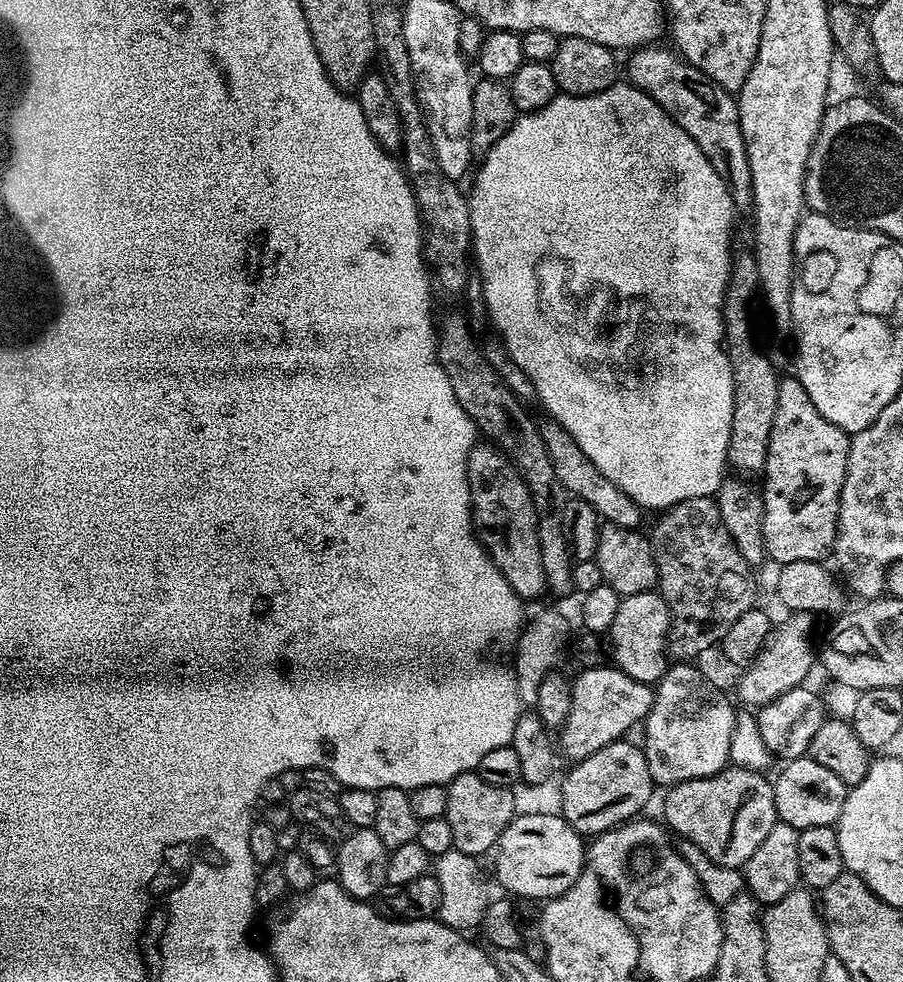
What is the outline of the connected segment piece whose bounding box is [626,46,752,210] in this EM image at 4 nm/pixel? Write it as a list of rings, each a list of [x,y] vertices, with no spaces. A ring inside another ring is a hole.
[[[641,46],[631,53],[628,60],[627,83],[642,90],[664,108],[672,118],[706,154],[706,158],[718,170],[718,174],[732,191],[732,202],[737,209],[748,210],[752,207],[752,179],[750,162],[742,138],[740,125],[740,105],[737,97],[717,84],[709,81],[702,70],[698,70],[687,60],[681,58],[671,47]]]

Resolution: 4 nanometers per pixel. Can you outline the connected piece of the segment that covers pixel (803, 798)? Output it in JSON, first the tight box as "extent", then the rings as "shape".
{"extent":[772,755,849,829],"shape":[[[809,755],[787,761],[781,768],[784,769],[781,770],[780,777],[774,780],[772,790],[777,817],[783,823],[799,829],[827,824],[835,825],[848,797],[849,785],[844,784],[842,778],[838,778],[838,774],[826,770],[826,766],[814,762]]]}

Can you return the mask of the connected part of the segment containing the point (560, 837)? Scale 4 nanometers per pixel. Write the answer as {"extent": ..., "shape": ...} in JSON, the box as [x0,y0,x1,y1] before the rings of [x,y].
{"extent":[494,812,585,902],"shape":[[[548,812],[517,814],[500,835],[500,842],[494,849],[496,878],[513,897],[546,902],[561,896],[577,881],[584,868],[585,855],[583,837],[565,822],[563,815]]]}

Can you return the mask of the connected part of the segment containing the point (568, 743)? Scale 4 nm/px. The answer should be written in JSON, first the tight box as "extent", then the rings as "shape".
{"extent":[558,666,653,761],"shape":[[[615,666],[584,668],[572,686],[570,718],[558,732],[558,748],[569,756],[569,761],[584,760],[624,737],[630,726],[641,723],[651,710],[653,689],[630,678]]]}

